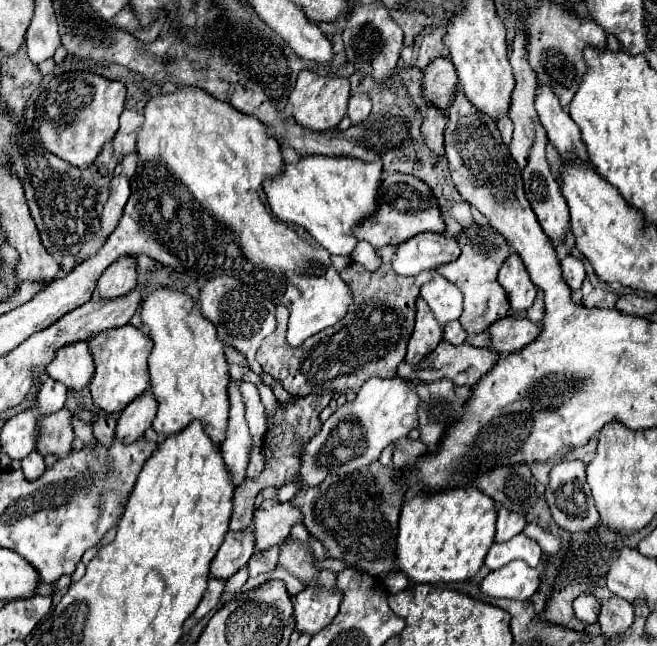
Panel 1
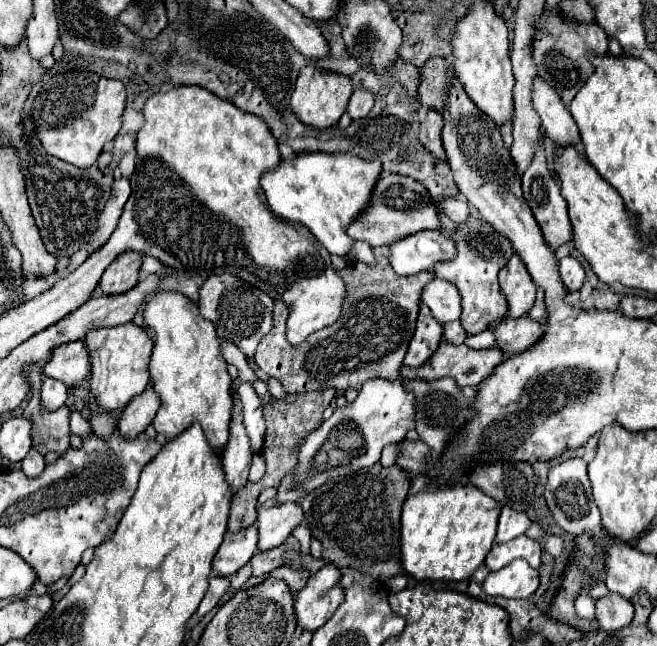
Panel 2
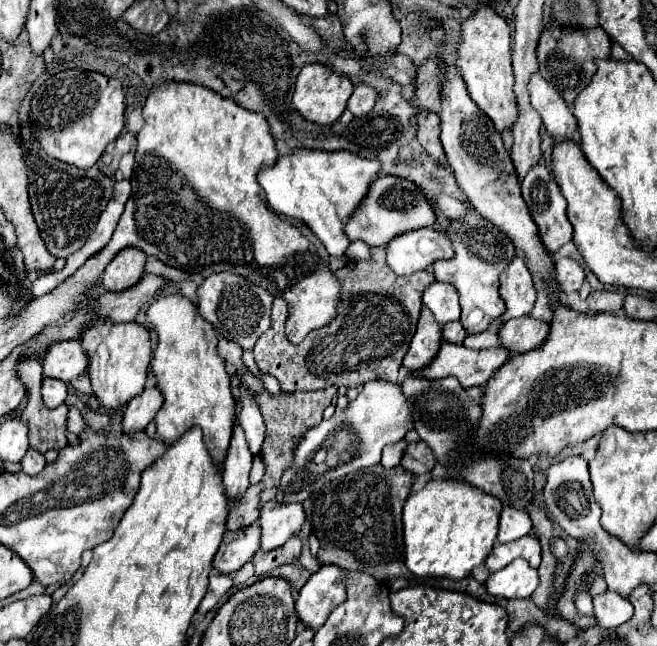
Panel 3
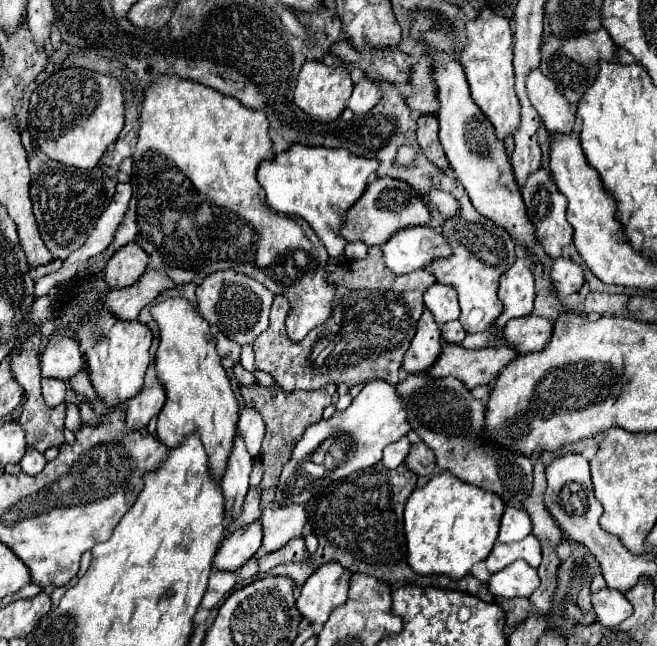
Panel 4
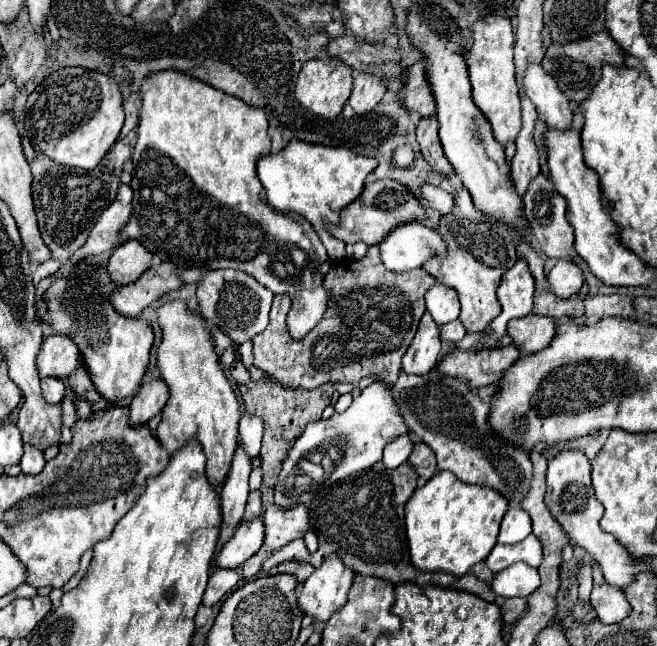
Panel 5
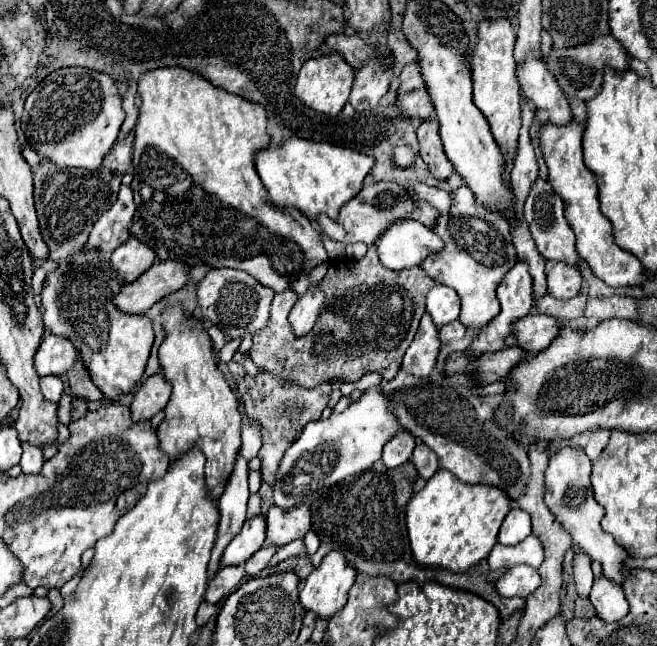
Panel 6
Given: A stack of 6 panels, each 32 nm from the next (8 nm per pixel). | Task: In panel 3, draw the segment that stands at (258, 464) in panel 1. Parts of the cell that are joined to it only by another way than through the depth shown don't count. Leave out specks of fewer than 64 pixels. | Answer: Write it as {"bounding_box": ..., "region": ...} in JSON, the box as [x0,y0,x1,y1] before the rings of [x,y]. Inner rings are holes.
{"bounding_box":[249,455,265,485],"region":[[[256,455],[253,458],[252,468],[249,475],[249,481],[251,485],[257,484],[263,478],[265,473],[265,466],[260,455]]]}

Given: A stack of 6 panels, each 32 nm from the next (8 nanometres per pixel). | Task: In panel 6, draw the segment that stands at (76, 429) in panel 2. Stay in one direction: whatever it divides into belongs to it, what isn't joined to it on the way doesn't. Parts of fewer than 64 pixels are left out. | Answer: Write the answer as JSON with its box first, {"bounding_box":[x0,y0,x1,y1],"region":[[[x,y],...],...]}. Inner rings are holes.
{"bounding_box":[58,392,72,424],"region":[[[64,392],[62,400],[58,400],[58,418],[62,424],[70,424],[70,410],[72,410],[72,396],[68,392]]]}

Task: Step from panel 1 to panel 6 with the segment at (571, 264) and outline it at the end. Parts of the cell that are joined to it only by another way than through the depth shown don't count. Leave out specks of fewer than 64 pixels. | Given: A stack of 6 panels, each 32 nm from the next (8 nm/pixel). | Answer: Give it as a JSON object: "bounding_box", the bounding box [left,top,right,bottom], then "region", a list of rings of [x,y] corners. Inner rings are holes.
{"bounding_box":[548,262,580,300],"region":[[[556,262],[548,270],[548,294],[558,300],[570,300],[580,292],[580,270],[564,262]]]}

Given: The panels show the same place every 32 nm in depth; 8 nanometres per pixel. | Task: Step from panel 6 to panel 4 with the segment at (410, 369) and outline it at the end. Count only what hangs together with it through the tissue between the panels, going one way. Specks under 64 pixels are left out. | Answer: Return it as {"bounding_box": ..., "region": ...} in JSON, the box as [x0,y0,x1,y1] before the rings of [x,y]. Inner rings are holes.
{"bounding_box":[402,310,442,374],"region":[[[424,310],[422,318],[418,322],[416,336],[412,338],[412,344],[410,344],[408,352],[404,354],[402,368],[408,374],[424,374],[428,368],[432,368],[432,364],[436,362],[436,356],[440,356],[440,352],[442,352],[440,328],[434,322],[434,316],[428,310]]]}

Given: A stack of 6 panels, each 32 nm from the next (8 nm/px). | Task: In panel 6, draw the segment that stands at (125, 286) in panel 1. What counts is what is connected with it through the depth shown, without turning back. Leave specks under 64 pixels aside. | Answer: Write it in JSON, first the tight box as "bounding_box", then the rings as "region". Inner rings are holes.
{"bounding_box":[112,236,156,282],"region":[[[130,236],[120,248],[112,254],[112,266],[118,270],[118,278],[124,282],[134,282],[144,270],[148,270],[154,262],[156,254],[142,244],[136,236]]]}

